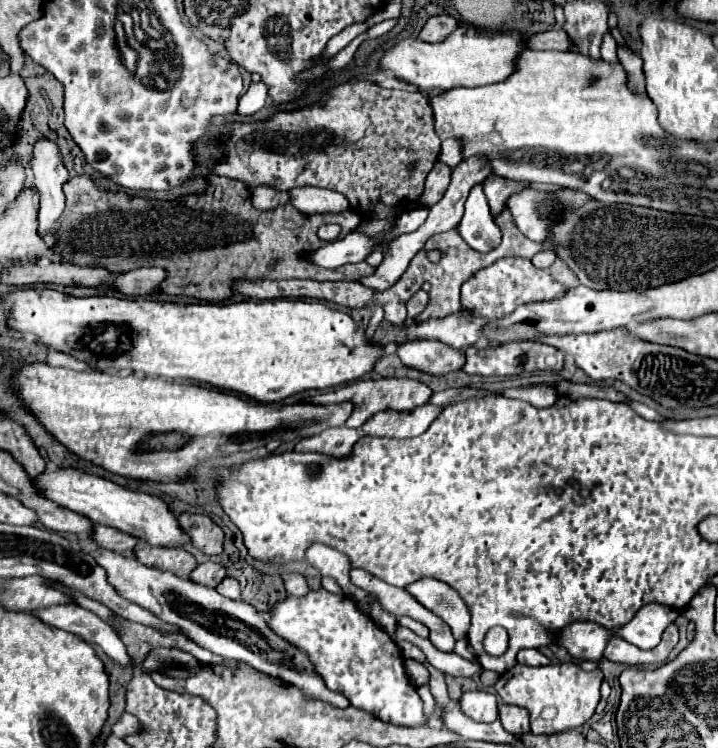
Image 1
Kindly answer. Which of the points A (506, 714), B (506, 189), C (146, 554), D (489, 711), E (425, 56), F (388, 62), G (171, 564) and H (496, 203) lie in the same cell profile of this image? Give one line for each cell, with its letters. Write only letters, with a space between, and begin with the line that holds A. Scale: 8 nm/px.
A
B H
C G
D
E F

